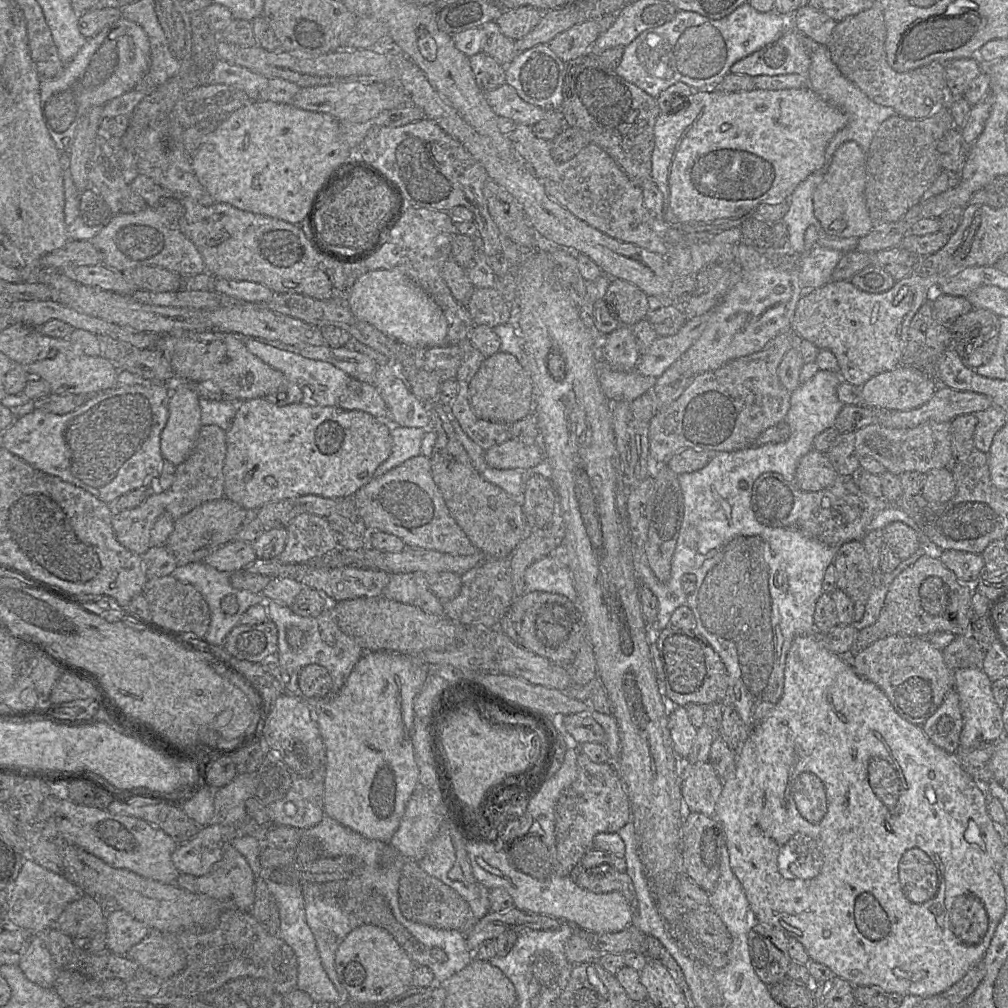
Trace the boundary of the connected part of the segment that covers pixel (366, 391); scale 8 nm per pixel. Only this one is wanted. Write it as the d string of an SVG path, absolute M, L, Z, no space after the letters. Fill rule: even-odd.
M352 378L340 397L339 405L344 410L358 410L373 417L389 421L386 404L374 385Z

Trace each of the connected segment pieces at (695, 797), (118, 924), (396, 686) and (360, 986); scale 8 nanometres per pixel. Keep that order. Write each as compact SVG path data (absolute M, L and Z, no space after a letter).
M682 760L681 795L686 812L715 817L722 787L723 781L709 761L693 763Z
M113 909L106 914L106 949L116 955L126 955L149 932L148 926L122 909Z
M389 651L364 652L339 693L328 703L321 705L320 707L312 708L318 729L325 745L325 778L323 792L324 813L343 826L350 828L370 840L389 842L399 826L406 803L418 783L419 769L413 749L413 728L415 726L413 701L422 688L428 674L429 666L417 657Z
M361 924L339 945L335 955L338 979L347 992L347 1000L358 1004L385 1004L411 986L415 963L396 939L384 928Z

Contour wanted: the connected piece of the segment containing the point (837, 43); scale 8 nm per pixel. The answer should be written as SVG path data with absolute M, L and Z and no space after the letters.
M881 2L856 15L837 22L826 44L832 62L841 74L873 102L891 107L896 114L909 119L922 119L939 107L948 105L945 65L932 62L908 72L894 70L886 59L886 26Z

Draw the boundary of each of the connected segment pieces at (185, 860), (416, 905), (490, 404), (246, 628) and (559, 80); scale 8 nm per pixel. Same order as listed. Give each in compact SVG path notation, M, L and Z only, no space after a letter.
M211 823L201 827L193 839L176 847L172 862L179 873L203 876L219 862L224 845L239 834L229 825Z
M405 859L399 879L399 908L402 915L413 922L441 929L460 930L470 916L467 901L453 888L426 873L418 862Z
M498 352L485 358L471 379L468 401L477 418L511 425L532 412L533 385L531 378L513 355Z
M269 620L255 625L237 625L227 635L223 647L239 660L261 664L277 653L277 627Z
M547 43L537 44L522 52L506 66L506 83L527 103L547 110L559 110L565 79L565 64L549 48Z

